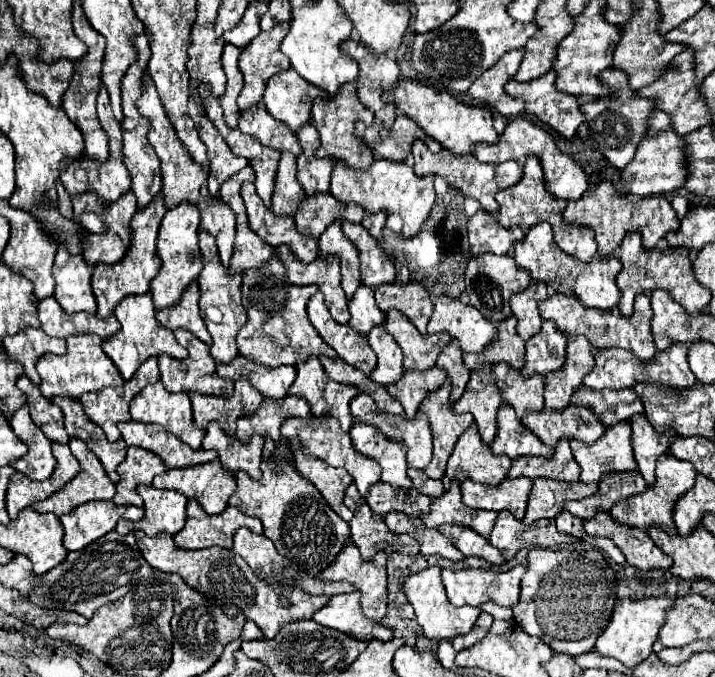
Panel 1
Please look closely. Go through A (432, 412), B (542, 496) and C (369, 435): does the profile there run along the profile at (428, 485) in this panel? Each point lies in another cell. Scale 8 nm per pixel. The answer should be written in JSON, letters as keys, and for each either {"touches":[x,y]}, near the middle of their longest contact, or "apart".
{"A":{"touches":[430,478]},"B":"apart","C":{"touches":[408,477]}}

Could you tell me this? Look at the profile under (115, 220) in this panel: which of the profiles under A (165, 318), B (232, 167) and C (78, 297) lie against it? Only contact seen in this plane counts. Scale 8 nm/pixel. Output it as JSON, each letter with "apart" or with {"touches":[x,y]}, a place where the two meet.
{"A":"apart","B":"apart","C":{"touches":[86,262]}}

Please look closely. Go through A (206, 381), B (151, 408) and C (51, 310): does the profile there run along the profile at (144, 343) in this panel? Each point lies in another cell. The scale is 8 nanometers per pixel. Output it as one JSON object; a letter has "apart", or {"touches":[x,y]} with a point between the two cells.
{"A":{"touches":[178,344]},"B":"apart","C":{"touches":[118,329]}}

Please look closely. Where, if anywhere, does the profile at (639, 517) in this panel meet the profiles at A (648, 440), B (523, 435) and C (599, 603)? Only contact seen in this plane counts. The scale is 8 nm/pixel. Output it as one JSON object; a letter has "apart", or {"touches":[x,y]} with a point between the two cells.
{"A":{"touches":[655,470]},"B":"apart","C":"apart"}

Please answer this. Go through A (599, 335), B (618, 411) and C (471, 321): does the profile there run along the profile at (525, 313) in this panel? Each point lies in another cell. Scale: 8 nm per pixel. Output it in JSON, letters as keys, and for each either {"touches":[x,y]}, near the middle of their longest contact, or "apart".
{"A":{"touches":[538,307]},"B":"apart","C":"apart"}

